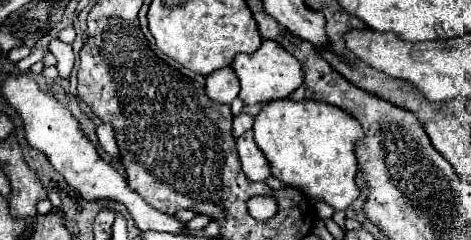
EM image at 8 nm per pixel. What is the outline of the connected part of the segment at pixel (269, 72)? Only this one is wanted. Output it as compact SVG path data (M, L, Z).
M271 39L263 41L263 45L251 55L247 55L247 53L237 55L231 67L241 81L239 99L245 105L267 103L267 101L273 101L273 99L289 97L293 91L299 89L299 85L303 83L303 77L305 77L299 61L295 57L291 57L291 53L287 53L277 41L271 41Z

